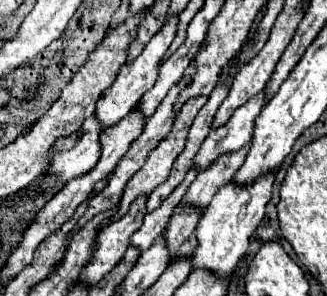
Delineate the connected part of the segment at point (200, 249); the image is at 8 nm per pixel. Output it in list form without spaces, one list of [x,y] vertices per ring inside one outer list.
[[[274,169],[272,173],[266,173],[262,177],[256,177],[250,185],[244,185],[244,187],[240,187],[232,179],[232,181],[228,181],[228,185],[224,185],[216,193],[216,197],[206,207],[206,211],[194,231],[196,239],[198,239],[198,245],[194,249],[194,259],[192,259],[194,269],[198,269],[198,267],[210,269],[220,277],[224,277],[236,269],[236,263],[250,247],[250,239],[252,239],[256,227],[264,219],[264,207],[270,201],[276,171],[278,169]]]

